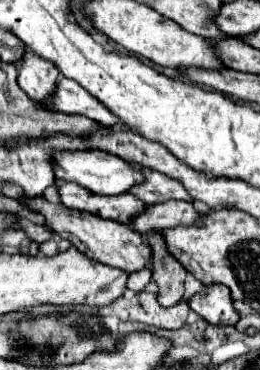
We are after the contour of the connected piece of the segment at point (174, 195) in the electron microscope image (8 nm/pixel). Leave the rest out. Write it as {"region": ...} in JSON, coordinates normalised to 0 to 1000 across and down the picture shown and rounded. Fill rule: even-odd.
{"region":[[[531,449],[538,459],[562,459],[562,470],[577,470],[577,481],[562,481],[562,503],[523,503],[515,514],[500,514],[531,541],[546,541],[554,551],[608,551],[608,546],[638,546],[638,541],[715,541],[715,546],[746,546],[738,535],[731,535],[731,524],[715,519],[715,508],[692,497],[692,492],[677,492],[669,481],[646,481],[646,476],[631,476],[631,470],[608,470],[608,465],[585,465],[577,454],[546,454],[546,449]]]}

